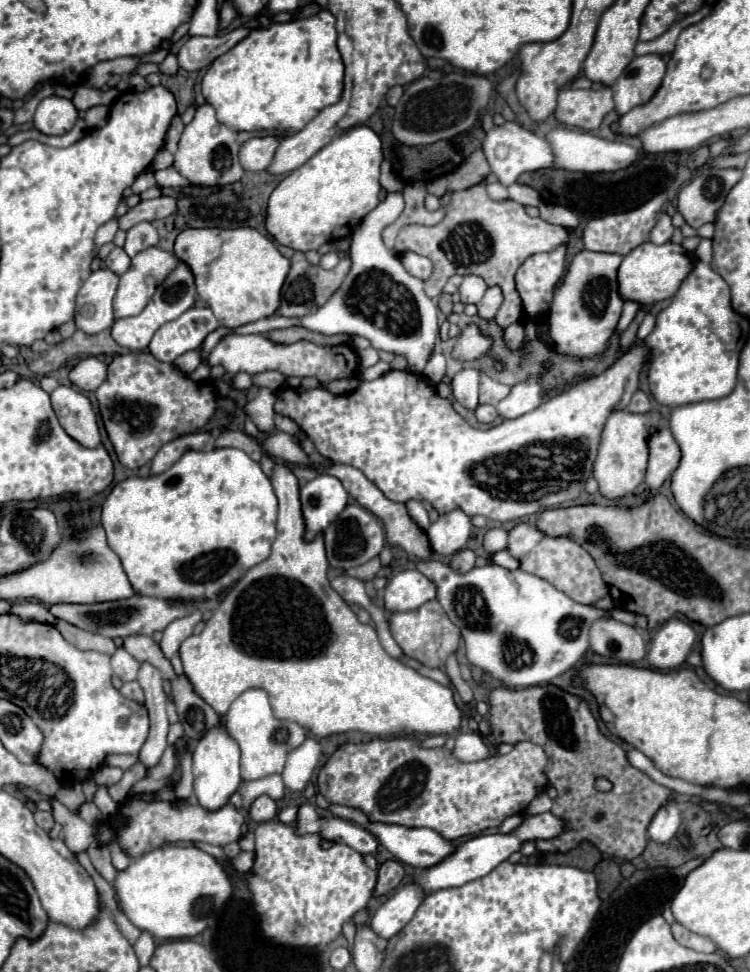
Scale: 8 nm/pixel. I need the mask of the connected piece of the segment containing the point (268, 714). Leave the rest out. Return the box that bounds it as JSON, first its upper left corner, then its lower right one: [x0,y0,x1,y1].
[224,689,306,781]

